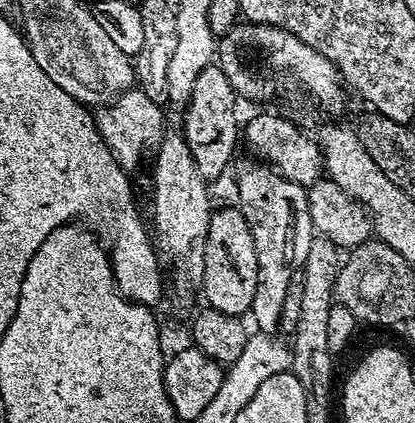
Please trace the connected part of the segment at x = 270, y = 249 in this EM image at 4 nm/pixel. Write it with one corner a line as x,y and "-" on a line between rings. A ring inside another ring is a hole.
267,163
252,164
256,165
246,166
236,177
236,197
240,200
237,201
238,208
246,219
246,227
252,232
254,251
258,257
258,283
254,287
254,303
250,310
250,317
256,320
255,328
259,332
272,335
281,328
280,316
282,315
282,303
286,301
286,287
290,287
290,279
298,263
302,263
306,259
307,252
310,251
314,230
308,210
307,188
286,179

